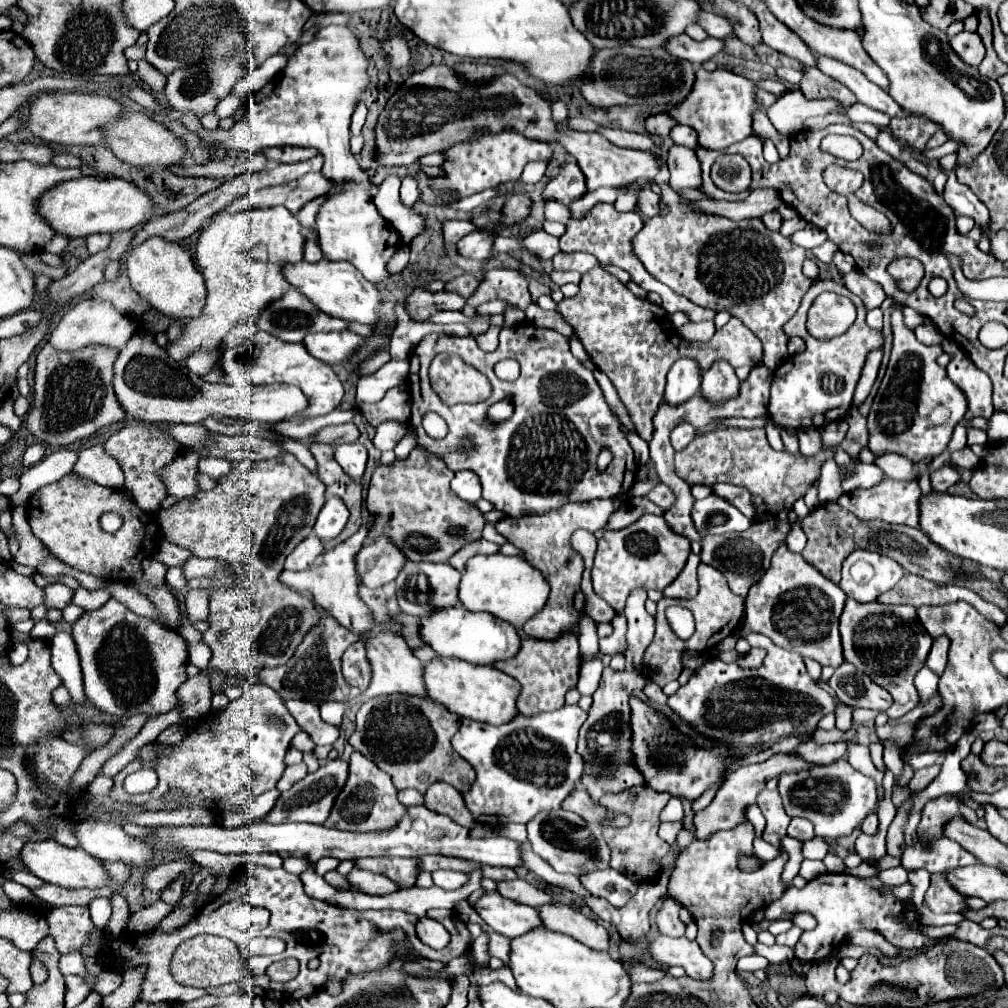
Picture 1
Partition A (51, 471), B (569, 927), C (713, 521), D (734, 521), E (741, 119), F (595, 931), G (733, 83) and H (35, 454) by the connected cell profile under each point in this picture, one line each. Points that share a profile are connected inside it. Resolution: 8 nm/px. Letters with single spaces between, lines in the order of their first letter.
A
B F
C D
E G
H

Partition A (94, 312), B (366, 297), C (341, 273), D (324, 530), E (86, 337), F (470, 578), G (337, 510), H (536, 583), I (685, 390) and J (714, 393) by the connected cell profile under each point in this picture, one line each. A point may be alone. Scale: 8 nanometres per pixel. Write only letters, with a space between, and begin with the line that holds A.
A E
B C
D G
F H
I
J

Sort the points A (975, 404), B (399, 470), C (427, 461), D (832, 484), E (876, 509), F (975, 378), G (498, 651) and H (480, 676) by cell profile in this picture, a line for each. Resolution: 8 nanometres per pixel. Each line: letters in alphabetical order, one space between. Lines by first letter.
A F
B C
D
E
G
H

